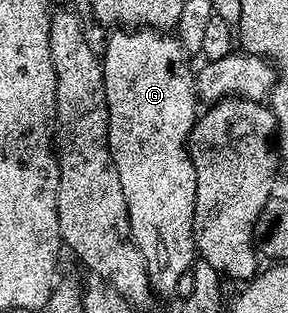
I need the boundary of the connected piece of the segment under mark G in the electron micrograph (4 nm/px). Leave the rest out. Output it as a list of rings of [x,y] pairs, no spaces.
[[[139,27],[129,31],[114,31],[106,41],[106,50],[101,50],[102,70],[104,71],[104,91],[108,103],[108,115],[110,116],[110,154],[116,163],[116,171],[120,171],[120,187],[124,187],[124,203],[128,203],[128,219],[130,220],[130,235],[133,237],[140,255],[144,255],[144,263],[148,267],[148,279],[155,294],[169,293],[174,295],[180,275],[190,271],[191,265],[196,260],[196,246],[194,243],[194,208],[196,207],[196,167],[192,167],[192,159],[188,142],[190,132],[196,120],[194,105],[196,106],[196,94],[194,91],[194,73],[185,65],[188,54],[178,42],[177,36],[166,31]]]

